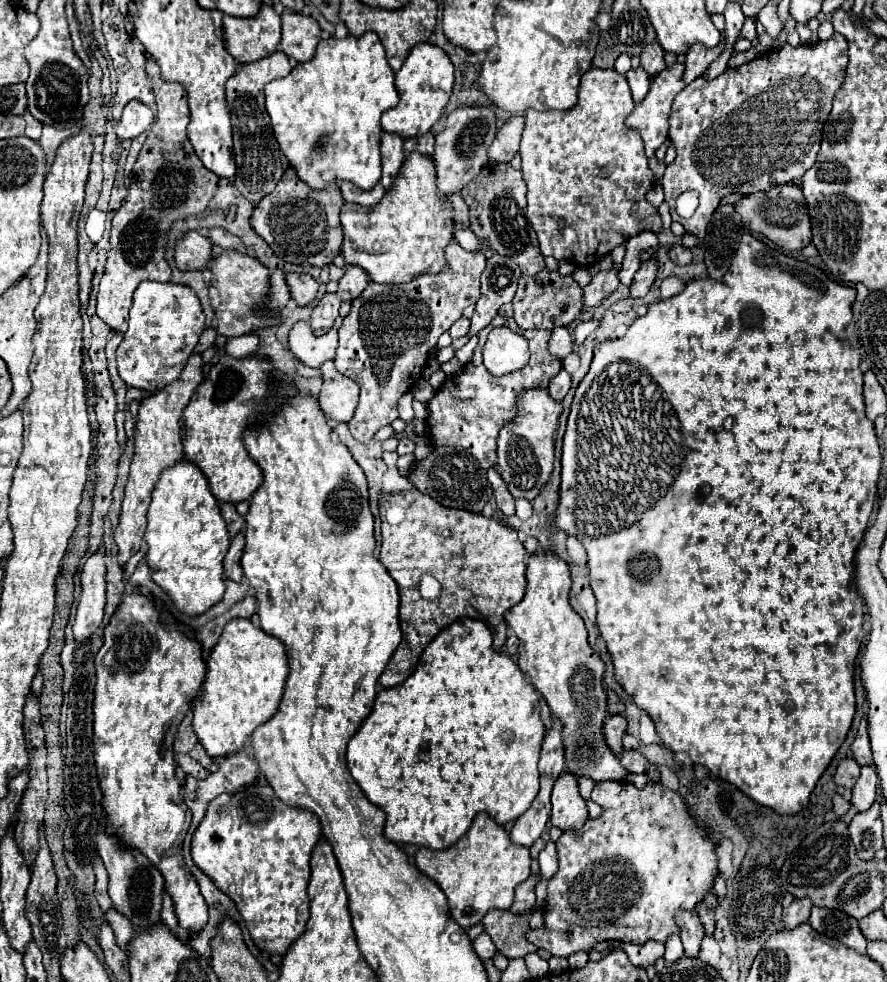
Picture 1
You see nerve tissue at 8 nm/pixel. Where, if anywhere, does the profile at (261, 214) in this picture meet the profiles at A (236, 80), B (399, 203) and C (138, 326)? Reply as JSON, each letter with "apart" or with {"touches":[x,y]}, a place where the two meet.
{"A":{"touches":[272,190]},"B":{"touches":[342,241]},"C":"apart"}

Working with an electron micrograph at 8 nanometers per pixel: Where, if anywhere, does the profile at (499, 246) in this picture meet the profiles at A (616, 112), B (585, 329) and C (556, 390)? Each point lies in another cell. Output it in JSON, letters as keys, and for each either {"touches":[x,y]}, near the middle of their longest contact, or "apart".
{"A":{"touches":[526,214]},"B":"apart","C":"apart"}

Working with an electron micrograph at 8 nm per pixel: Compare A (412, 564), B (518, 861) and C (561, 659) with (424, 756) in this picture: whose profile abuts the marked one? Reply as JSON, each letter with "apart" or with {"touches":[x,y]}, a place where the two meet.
{"A":{"touches":[437,635]},"B":{"touches":[466,831]},"C":{"touches":[528,678]}}

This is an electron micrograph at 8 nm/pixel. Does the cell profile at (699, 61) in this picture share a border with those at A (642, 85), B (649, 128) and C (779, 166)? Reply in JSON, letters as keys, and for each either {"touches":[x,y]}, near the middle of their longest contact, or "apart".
{"A":"apart","B":{"touches":[683,75]},"C":{"touches":[693,79]}}

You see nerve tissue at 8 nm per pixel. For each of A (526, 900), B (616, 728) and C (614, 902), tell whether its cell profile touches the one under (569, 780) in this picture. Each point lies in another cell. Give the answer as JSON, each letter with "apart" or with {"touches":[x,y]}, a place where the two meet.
{"A":"apart","B":"apart","C":{"touches":[579,829]}}

